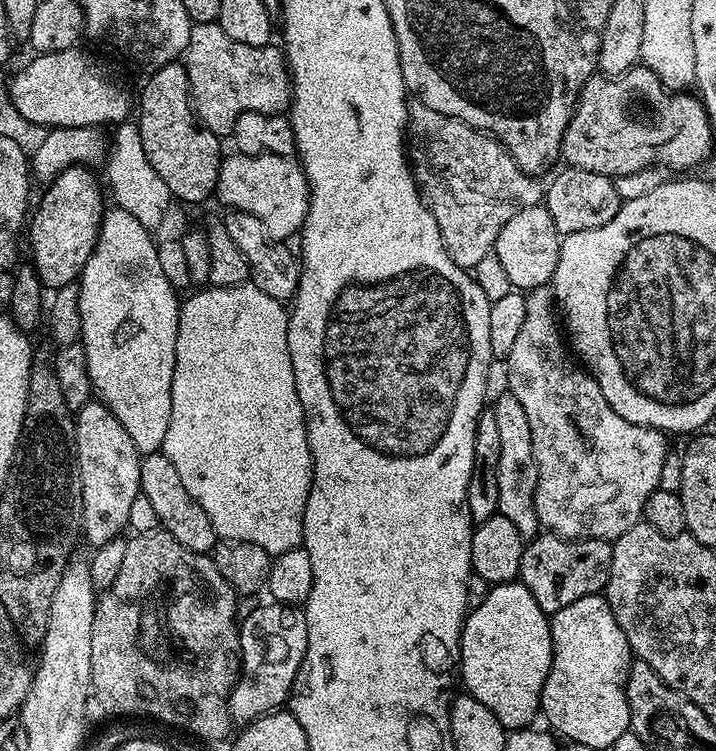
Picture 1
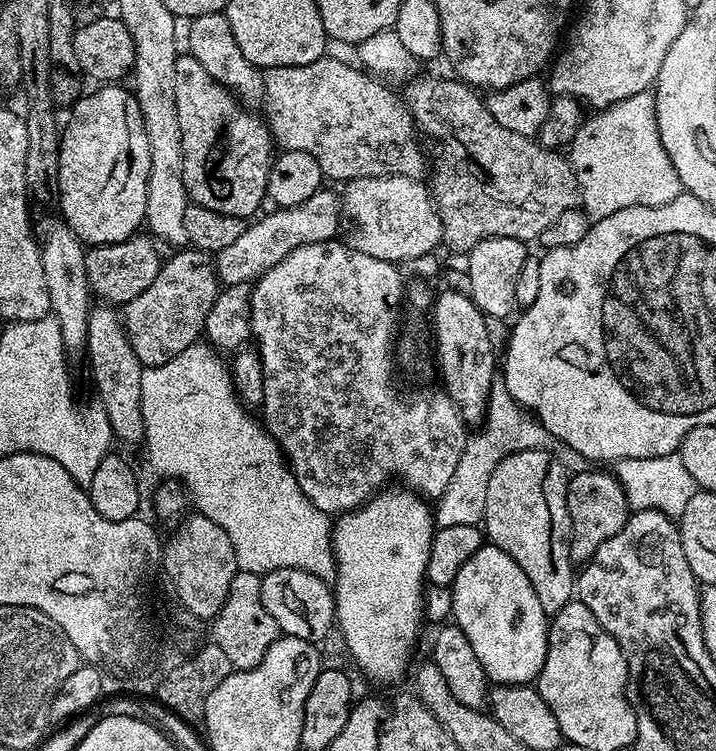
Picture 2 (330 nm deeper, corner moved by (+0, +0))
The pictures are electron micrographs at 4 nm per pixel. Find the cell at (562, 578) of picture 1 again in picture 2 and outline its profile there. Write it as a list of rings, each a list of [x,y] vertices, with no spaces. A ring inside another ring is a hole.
[[[577,472],[568,481],[568,513],[572,535],[568,538],[568,558],[573,562],[588,560],[606,538],[614,538],[626,526],[630,509],[622,486],[615,475],[608,472]]]

